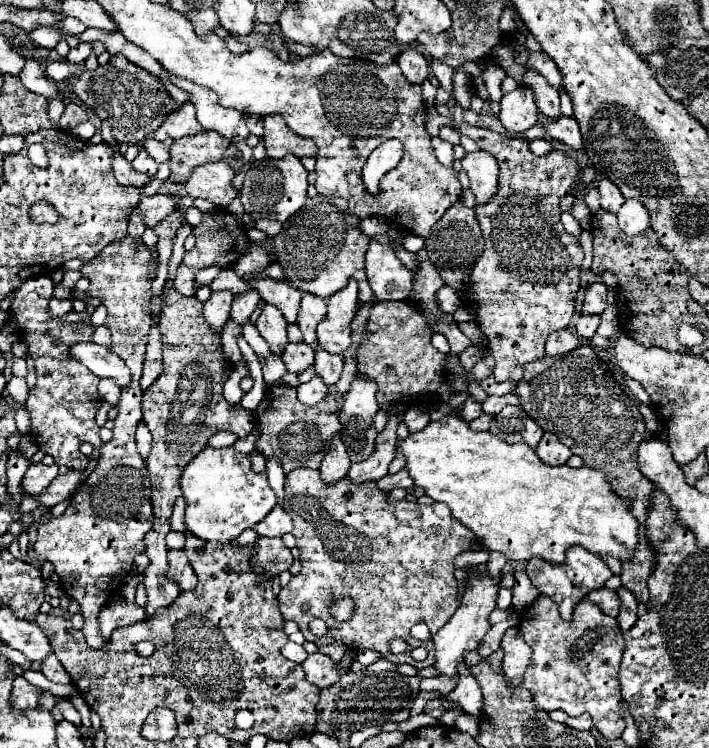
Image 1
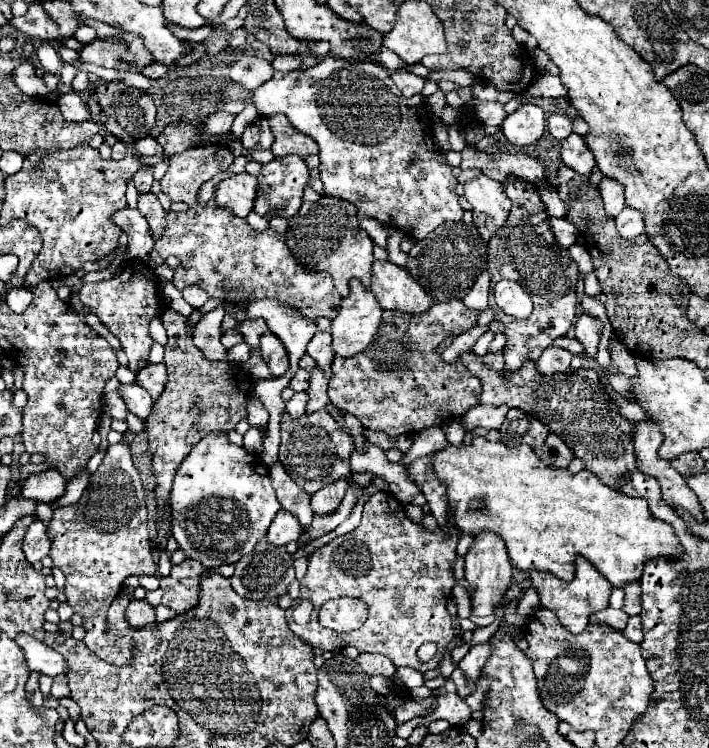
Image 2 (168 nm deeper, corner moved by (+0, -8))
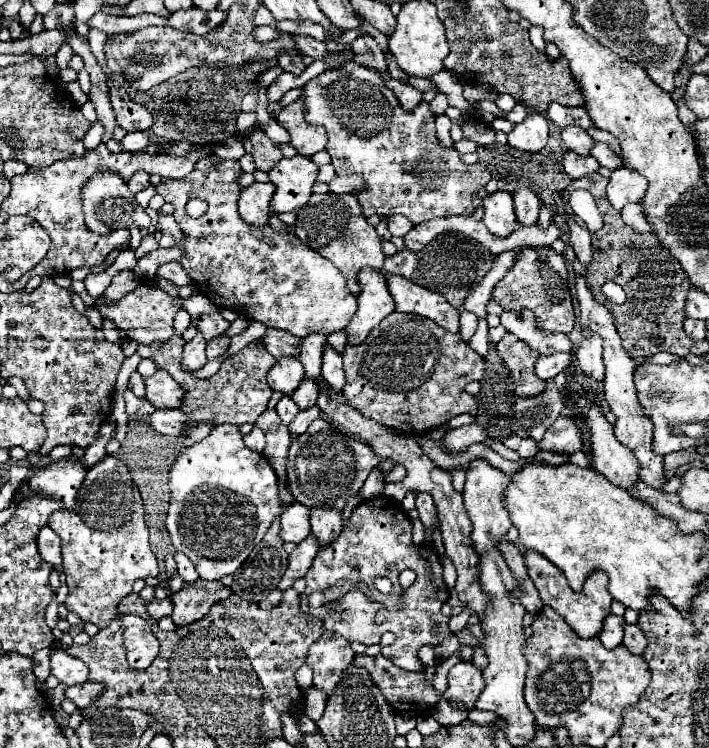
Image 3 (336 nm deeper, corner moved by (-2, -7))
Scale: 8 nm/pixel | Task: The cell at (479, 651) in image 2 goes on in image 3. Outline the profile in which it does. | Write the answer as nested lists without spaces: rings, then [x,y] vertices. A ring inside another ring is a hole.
[[[460,661],[450,669],[448,689],[444,691],[444,699],[440,699],[434,705],[432,717],[446,727],[466,721],[482,689],[484,689],[482,671],[468,661]]]

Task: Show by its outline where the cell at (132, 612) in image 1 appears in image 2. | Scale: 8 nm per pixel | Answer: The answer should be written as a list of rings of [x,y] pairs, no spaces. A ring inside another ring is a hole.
[[[132,600],[126,608],[126,622],[132,628],[144,628],[144,626],[156,622],[154,608],[150,604],[146,604],[144,600]]]

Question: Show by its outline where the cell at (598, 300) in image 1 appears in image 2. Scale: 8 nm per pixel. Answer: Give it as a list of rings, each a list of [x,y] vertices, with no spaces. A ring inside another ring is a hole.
[[[582,314],[578,318],[574,332],[576,332],[576,338],[584,344],[584,354],[586,356],[590,356],[590,358],[596,356],[602,330],[604,330],[604,324],[600,322],[600,318],[590,316],[590,314]]]

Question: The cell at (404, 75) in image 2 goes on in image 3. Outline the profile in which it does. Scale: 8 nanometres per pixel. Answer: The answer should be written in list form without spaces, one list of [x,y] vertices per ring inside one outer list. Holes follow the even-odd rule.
[[[388,79],[388,89],[398,97],[400,107],[404,107],[404,111],[412,111],[418,107],[418,103],[422,101],[422,91],[414,89],[412,85],[404,85],[398,79]]]

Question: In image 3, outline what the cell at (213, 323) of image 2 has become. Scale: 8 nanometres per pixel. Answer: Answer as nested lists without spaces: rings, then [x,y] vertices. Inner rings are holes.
[[[196,333],[196,337],[192,341],[188,341],[184,345],[184,357],[182,357],[182,367],[186,371],[196,371],[200,367],[206,365],[206,341],[200,333]]]

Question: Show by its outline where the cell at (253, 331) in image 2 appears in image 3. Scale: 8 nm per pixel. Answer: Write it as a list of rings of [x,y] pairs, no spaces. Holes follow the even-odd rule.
[[[268,329],[264,339],[262,339],[266,351],[274,355],[276,359],[280,357],[298,357],[300,355],[300,339],[294,335],[288,335],[286,331],[278,329]]]

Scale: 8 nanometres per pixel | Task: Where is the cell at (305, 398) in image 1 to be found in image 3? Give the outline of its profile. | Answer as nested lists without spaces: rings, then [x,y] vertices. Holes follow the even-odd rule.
[[[284,395],[284,397],[278,401],[278,405],[276,405],[276,413],[280,415],[280,419],[282,419],[286,425],[292,423],[292,419],[298,415],[298,411],[300,411],[300,409],[296,409],[296,403],[292,403],[292,399],[286,397],[286,395]]]

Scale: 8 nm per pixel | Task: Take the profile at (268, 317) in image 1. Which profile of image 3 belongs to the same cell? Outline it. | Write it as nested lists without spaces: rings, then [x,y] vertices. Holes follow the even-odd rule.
[[[294,357],[278,359],[274,367],[268,371],[268,385],[284,395],[292,395],[292,391],[296,391],[302,379],[304,379],[304,367]]]

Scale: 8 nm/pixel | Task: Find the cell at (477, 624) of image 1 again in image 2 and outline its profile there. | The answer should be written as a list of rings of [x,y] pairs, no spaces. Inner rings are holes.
[[[482,532],[482,536],[478,534],[464,560],[466,560],[464,578],[470,584],[468,596],[470,596],[472,616],[494,614],[496,604],[502,602],[504,592],[512,584],[512,566],[510,566],[510,558],[508,558],[508,552],[506,552],[506,546],[504,546],[502,538],[498,534],[492,534],[492,532]]]

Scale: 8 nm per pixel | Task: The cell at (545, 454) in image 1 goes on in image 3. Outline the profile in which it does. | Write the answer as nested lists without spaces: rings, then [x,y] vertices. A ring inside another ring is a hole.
[[[560,415],[560,419],[556,419],[552,423],[550,431],[544,435],[544,439],[538,443],[538,447],[546,449],[546,451],[554,451],[554,453],[572,455],[582,449],[580,429],[576,427],[576,423],[570,417]]]

